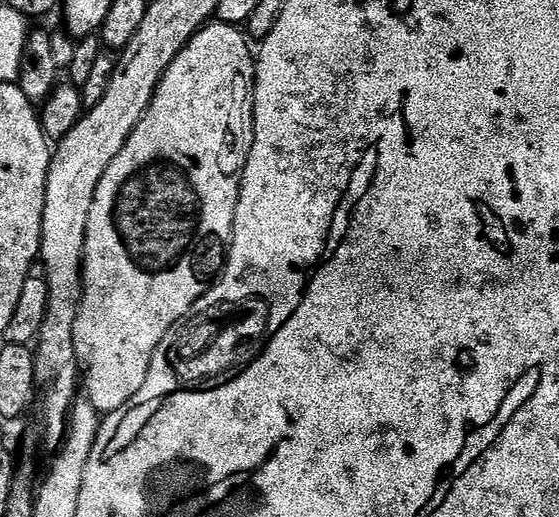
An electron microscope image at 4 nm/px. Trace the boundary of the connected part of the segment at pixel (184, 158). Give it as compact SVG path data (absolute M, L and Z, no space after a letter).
M210 21L205 24L201 29L194 32L190 42L183 47L180 54L174 58L170 63L168 70L163 73L161 81L158 82L158 88L154 90L154 96L152 101L148 105L148 109L142 115L142 120L134 126L134 132L128 136L127 141L123 144L122 148L113 161L108 165L108 169L100 181L96 185L96 191L92 197L92 203L90 205L90 212L88 213L88 219L86 221L86 240L84 241L84 247L82 249L82 273L80 276L80 298L76 304L76 310L74 312L74 326L72 328L72 341L74 342L74 358L76 360L77 370L80 372L80 383L86 386L84 391L85 398L90 400L91 405L98 410L99 413L109 413L120 409L128 402L131 397L134 396L134 390L140 386L146 376L146 370L150 364L150 355L156 349L156 345L164 337L164 333L168 333L168 329L176 321L180 321L182 315L187 315L190 311L190 306L197 301L202 294L208 290L208 288L215 282L216 276L221 272L224 266L224 260L228 250L228 244L230 242L230 229L234 224L234 210L236 209L236 201L238 200L238 181L239 175L243 165L246 163L246 155L250 151L250 141L252 138L252 96L254 94L254 64L256 62L255 56L252 54L252 47L246 44L248 42L247 36L239 30L237 26L229 23L220 23L217 21Z

